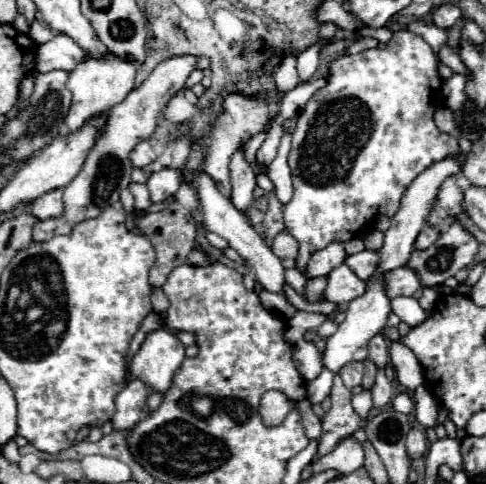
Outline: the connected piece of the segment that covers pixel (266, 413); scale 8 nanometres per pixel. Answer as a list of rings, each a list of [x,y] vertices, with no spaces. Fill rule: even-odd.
[[[266,392],[260,400],[260,416],[262,422],[266,426],[276,426],[282,424],[286,414],[290,412],[290,406],[294,406],[294,402],[290,402],[282,392]]]

